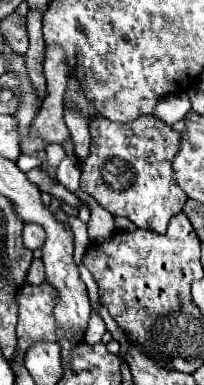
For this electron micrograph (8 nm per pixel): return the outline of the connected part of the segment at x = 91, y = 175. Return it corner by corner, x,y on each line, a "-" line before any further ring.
151,114
131,124
111,122
97,116
89,122
91,156
81,162
81,190
91,194
113,216
129,218
137,228
167,232
169,220
183,210
185,192
177,186
173,158
179,152
181,134
159,124

